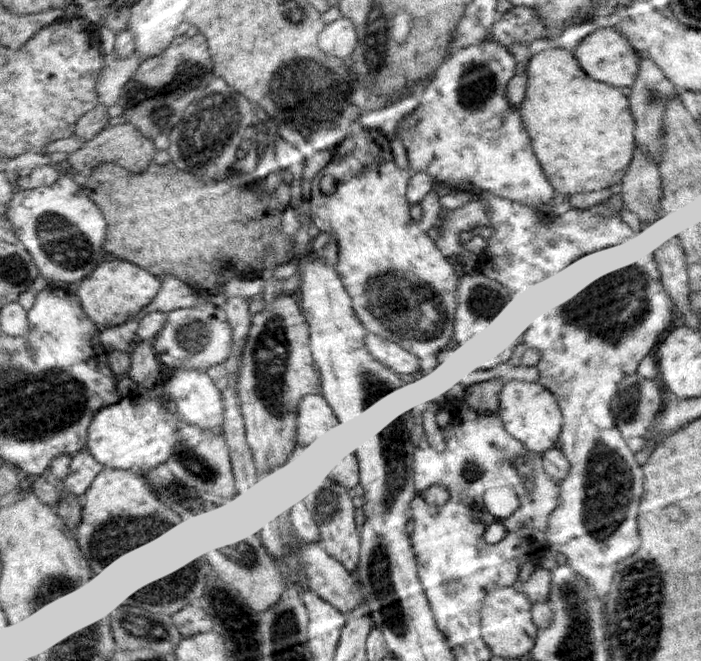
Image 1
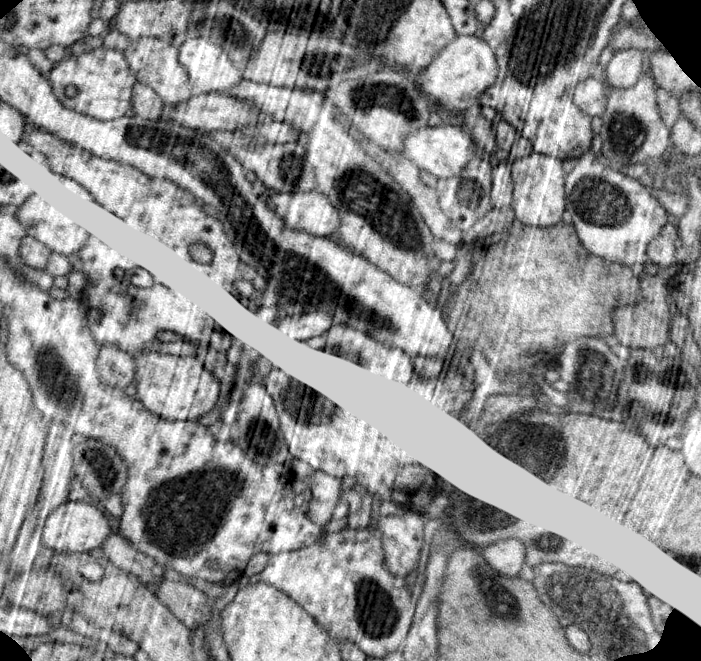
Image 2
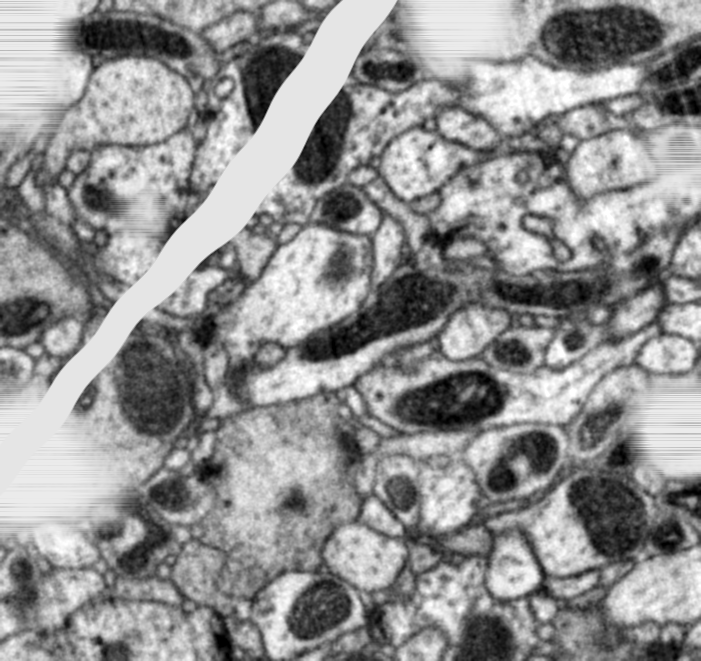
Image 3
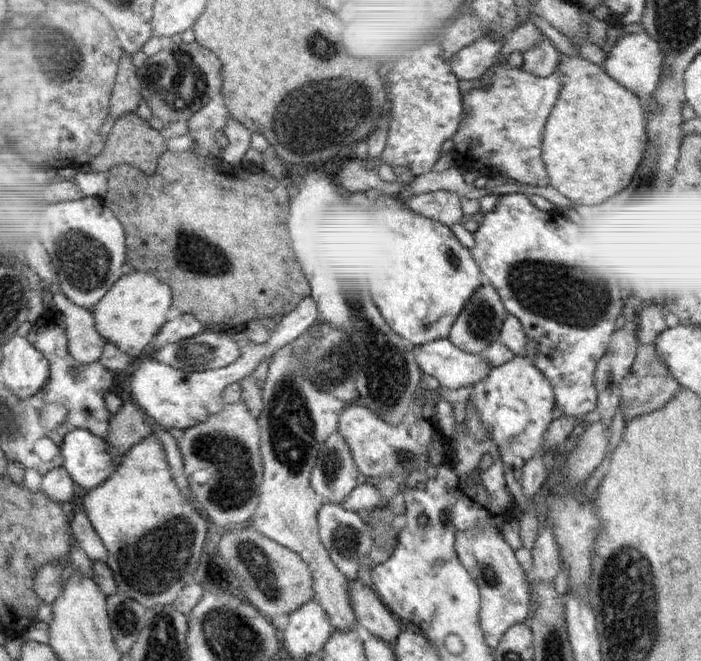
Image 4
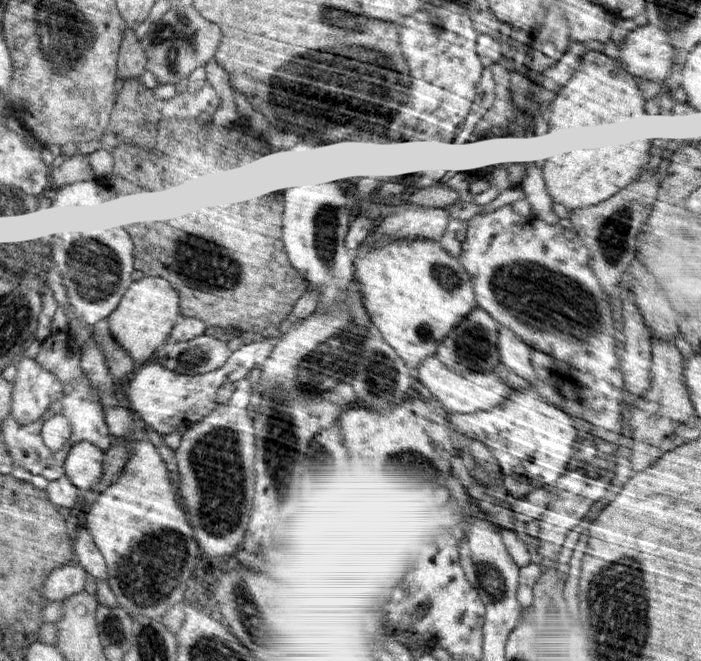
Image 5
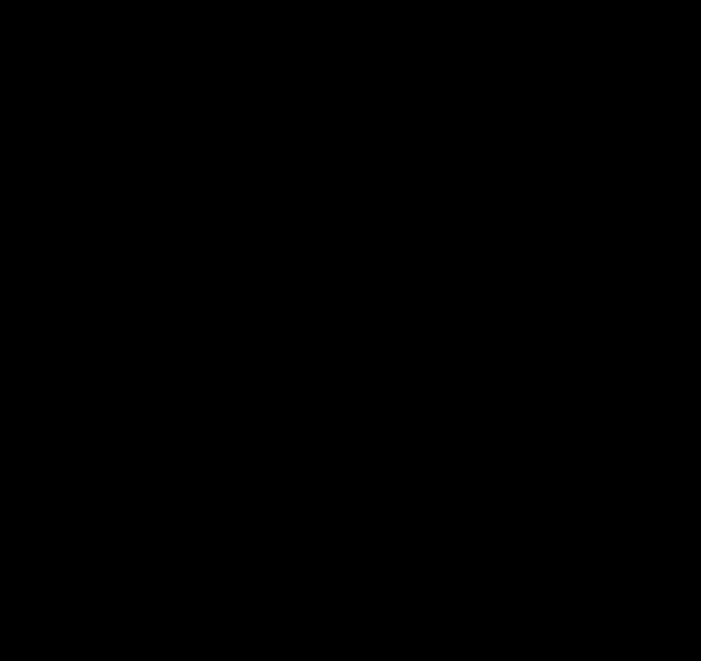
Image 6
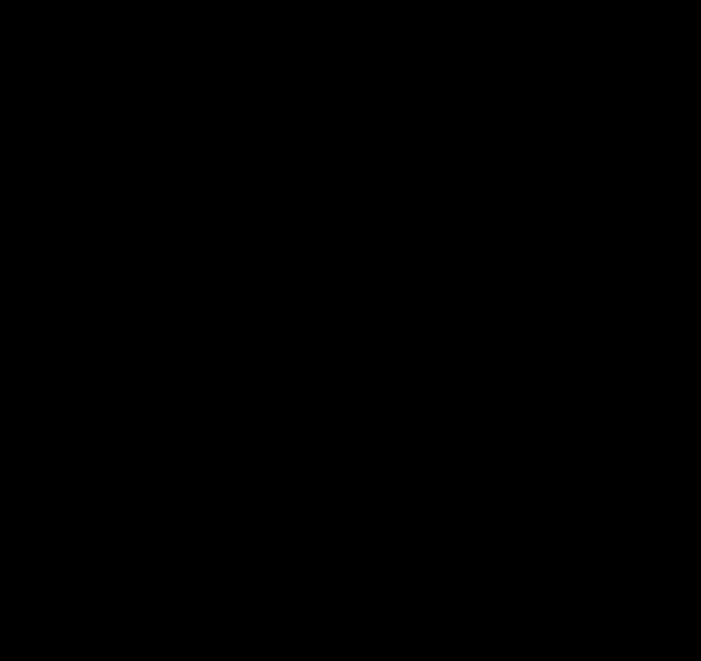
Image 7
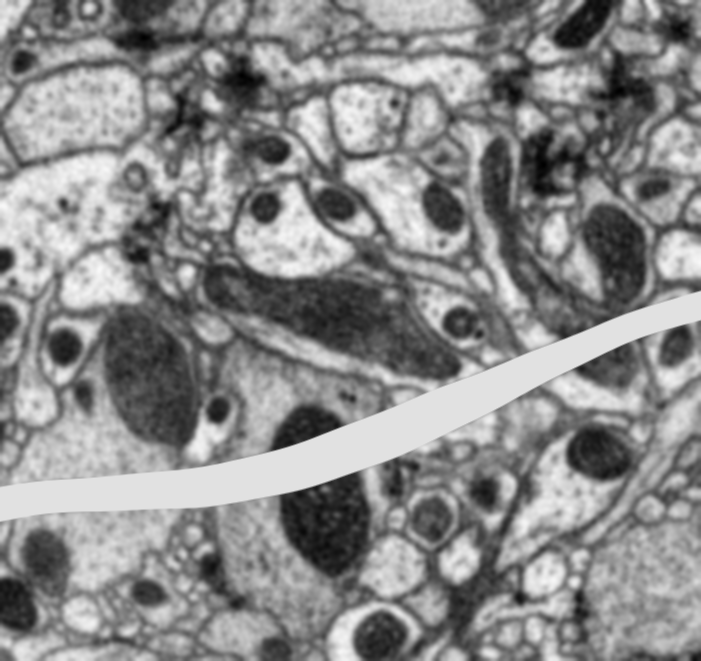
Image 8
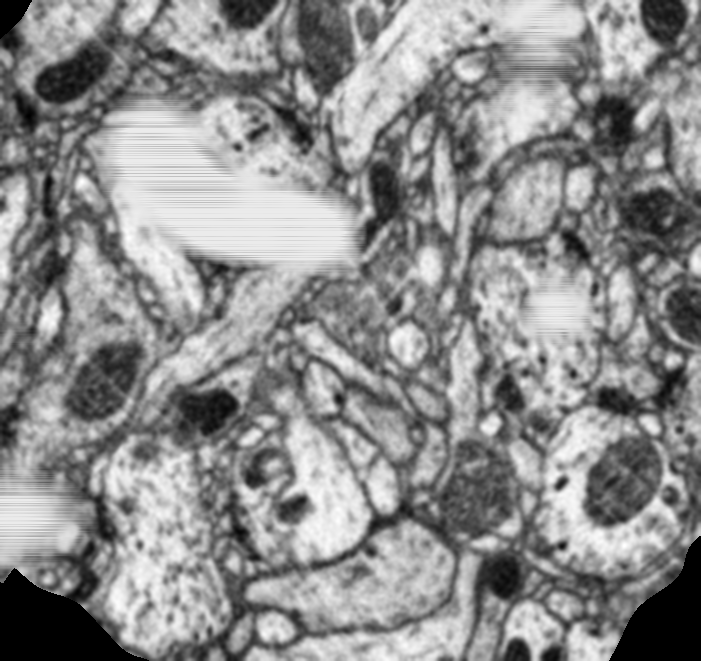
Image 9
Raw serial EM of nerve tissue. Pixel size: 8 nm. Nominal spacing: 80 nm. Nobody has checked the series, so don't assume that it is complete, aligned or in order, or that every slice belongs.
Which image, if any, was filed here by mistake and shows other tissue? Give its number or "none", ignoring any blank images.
9

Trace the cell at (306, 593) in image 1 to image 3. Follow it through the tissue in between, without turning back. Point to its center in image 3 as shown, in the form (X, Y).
(665, 352)

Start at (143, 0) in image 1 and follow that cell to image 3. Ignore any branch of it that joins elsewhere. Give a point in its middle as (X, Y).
(63, 546)

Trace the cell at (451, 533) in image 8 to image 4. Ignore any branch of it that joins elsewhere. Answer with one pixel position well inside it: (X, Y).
(206, 352)

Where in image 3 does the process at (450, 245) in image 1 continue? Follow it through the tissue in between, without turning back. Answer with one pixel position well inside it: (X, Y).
(255, 250)

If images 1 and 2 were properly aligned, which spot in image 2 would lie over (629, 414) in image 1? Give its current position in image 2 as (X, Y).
(91, 458)

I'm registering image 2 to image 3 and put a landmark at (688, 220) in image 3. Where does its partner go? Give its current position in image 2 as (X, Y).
(75, 128)

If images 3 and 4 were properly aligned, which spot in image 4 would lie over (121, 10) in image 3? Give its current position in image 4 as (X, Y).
(687, 137)

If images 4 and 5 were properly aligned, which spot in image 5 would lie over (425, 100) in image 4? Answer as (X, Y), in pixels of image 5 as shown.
(447, 82)

